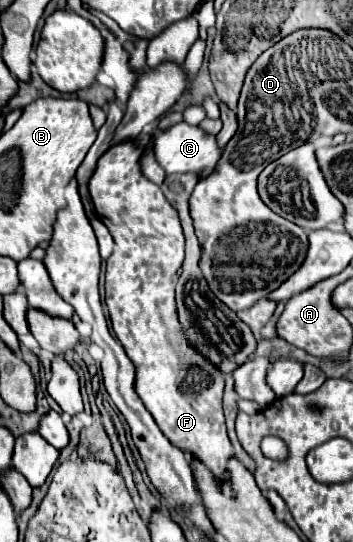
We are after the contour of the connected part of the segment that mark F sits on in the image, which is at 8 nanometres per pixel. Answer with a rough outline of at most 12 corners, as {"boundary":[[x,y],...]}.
{"boundary":[[112,145],[106,305],[160,431],[234,495],[224,377],[182,341],[176,209]]}

